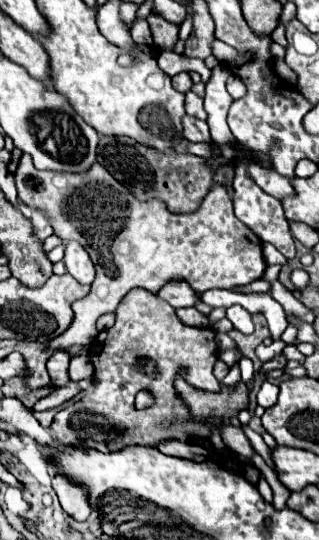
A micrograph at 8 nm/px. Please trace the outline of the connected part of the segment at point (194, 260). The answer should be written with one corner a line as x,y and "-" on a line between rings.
22,155
20,185
16,187
18,199
46,213
54,233
62,241
76,239
96,267
90,293
72,303
72,325
60,337
48,341
46,351
90,345
98,335
98,317
112,313
120,297
134,287
156,293
170,279
186,279
196,293
204,293
214,287
232,289
234,285
256,281
266,269
262,241
236,221
232,199
222,185
216,185
206,195
198,211
176,215
162,201
138,201
100,163
94,163
86,173
58,173
40,171
32,165
32,157

